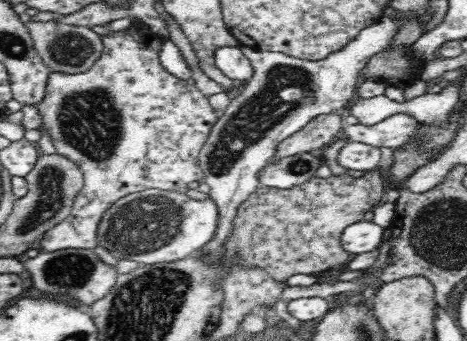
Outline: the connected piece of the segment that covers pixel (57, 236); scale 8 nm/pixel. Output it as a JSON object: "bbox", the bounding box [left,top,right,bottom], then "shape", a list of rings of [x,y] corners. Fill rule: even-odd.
{"bbox":[37,23,220,250],"shape":[[[135,23],[128,30],[101,36],[104,52],[86,72],[51,72],[48,75],[44,98],[37,104],[42,118],[39,129],[48,131],[56,153],[80,167],[84,184],[74,198],[70,216],[41,236],[37,243],[41,250],[94,249],[98,245],[97,228],[101,216],[119,198],[148,189],[184,191],[190,182],[204,181],[198,156],[220,112],[212,108],[209,97],[195,85],[176,78],[162,67],[159,58],[162,37],[143,25]]]}

